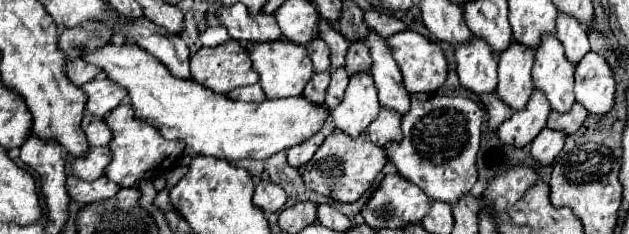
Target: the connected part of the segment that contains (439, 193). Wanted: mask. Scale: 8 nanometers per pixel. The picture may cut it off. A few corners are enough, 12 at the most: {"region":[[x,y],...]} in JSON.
{"region":[[411,94],[387,156],[449,204],[477,180],[481,108]]}

